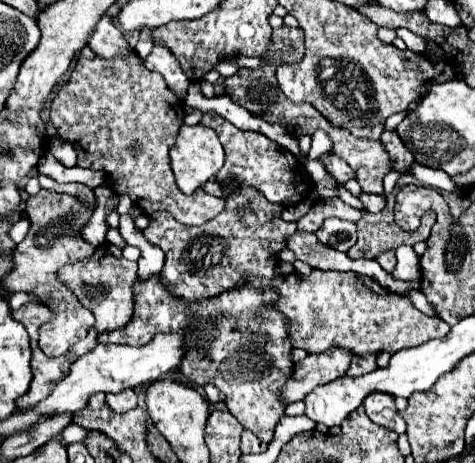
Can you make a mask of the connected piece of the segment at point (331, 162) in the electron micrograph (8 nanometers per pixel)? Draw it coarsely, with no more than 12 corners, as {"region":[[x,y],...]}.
{"region":[[335,155],[321,159],[327,171],[339,181],[355,179],[355,171]]}

